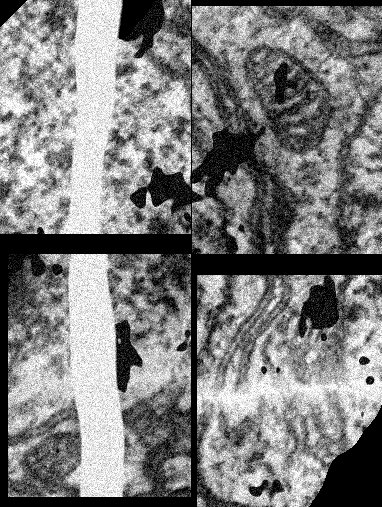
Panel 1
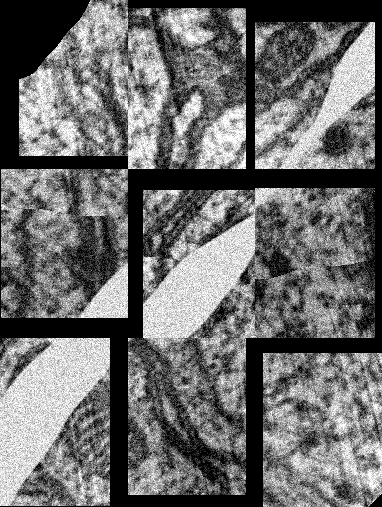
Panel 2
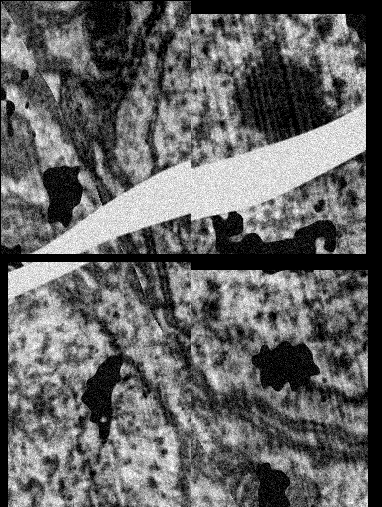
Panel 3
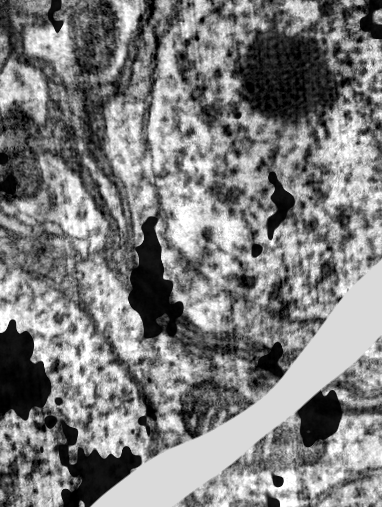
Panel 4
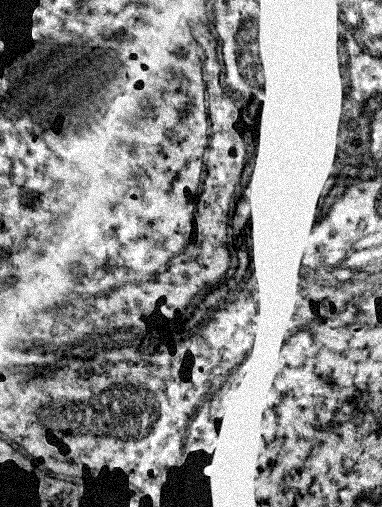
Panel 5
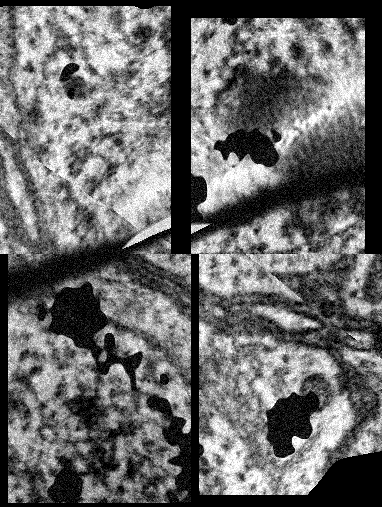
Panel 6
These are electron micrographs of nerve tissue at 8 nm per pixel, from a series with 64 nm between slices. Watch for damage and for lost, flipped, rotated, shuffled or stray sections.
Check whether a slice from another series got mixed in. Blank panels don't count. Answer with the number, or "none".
none

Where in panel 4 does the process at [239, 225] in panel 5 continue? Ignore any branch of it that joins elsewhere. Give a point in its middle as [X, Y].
[107, 192]

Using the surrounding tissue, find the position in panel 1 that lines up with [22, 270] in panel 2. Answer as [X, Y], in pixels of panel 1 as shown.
[352, 208]

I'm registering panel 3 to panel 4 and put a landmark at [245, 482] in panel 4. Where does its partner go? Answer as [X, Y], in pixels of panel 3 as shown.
[222, 494]

